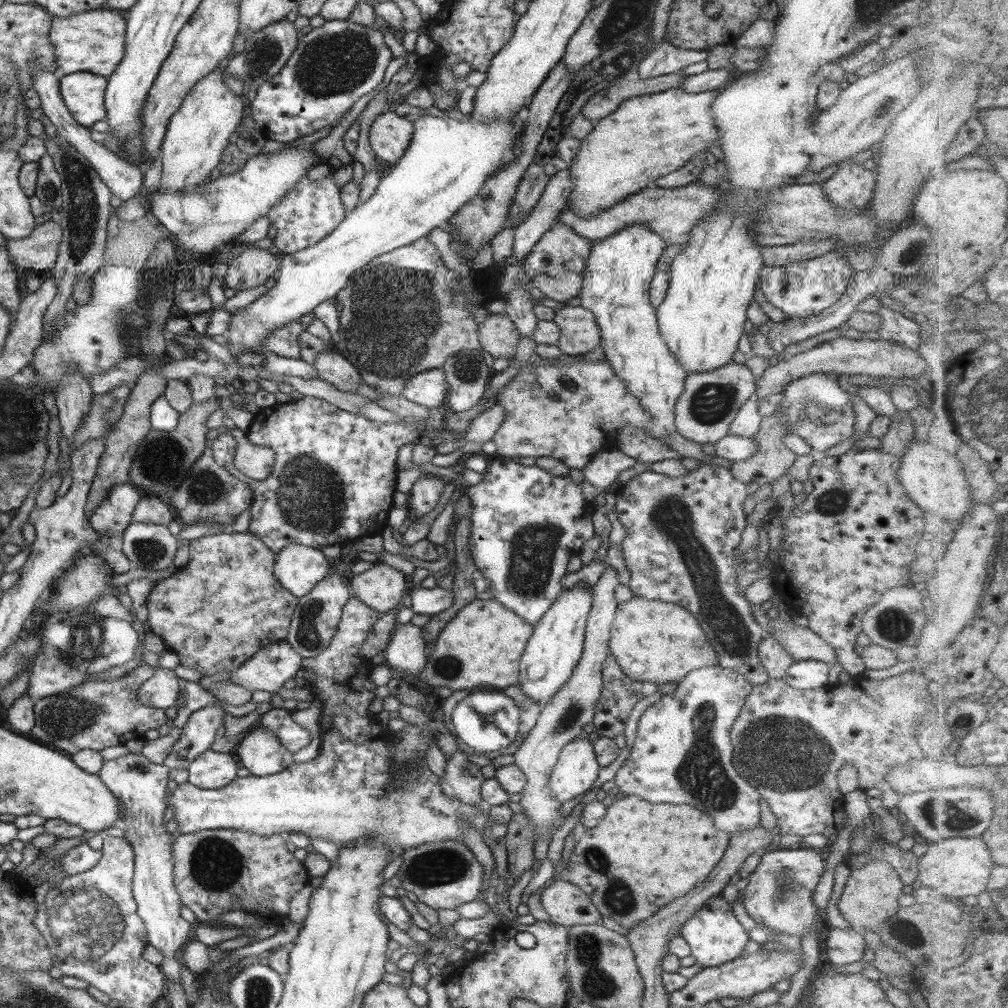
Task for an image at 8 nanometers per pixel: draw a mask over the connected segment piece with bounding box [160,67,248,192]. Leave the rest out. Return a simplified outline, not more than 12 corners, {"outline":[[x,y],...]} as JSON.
{"outline":[[216,67],[171,116],[160,192],[208,180],[247,101]]}

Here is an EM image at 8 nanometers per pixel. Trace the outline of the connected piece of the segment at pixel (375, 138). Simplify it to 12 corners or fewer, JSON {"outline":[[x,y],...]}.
{"outline":[[394,111],[378,115],[369,141],[388,167],[406,154],[413,122]]}

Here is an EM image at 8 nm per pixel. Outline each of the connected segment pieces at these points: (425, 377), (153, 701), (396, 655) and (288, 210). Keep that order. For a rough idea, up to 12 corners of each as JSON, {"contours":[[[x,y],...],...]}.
{"contours":[[[443,369],[405,384],[403,397],[444,410],[449,388]],[[162,667],[146,680],[136,698],[142,707],[177,706],[181,682]],[[397,624],[384,663],[419,675],[427,663],[423,629]],[[333,171],[308,177],[267,214],[274,245],[298,253],[347,216]]]}

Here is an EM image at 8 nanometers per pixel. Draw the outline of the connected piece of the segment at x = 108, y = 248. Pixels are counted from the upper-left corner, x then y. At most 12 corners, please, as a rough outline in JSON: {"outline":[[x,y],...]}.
{"outline":[[151,215],[120,222],[106,265],[142,270],[158,242],[174,235]]}

